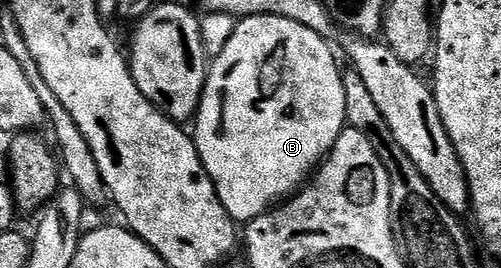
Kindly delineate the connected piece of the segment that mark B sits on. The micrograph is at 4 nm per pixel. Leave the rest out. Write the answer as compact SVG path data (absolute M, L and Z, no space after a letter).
M246 16L236 21L227 46L223 46L223 50L212 57L207 68L201 105L198 106L195 117L195 125L197 124L195 143L199 150L199 158L223 202L225 212L235 222L251 221L256 216L261 216L264 212L270 211L274 205L284 201L290 194L296 193L310 179L314 169L329 155L338 134L347 127L345 95L341 81L343 72L342 69L337 69L337 60L333 57L332 51L334 52L334 49L331 47L330 41L325 40L319 34L315 34L315 30L307 30L307 26L303 26L299 22L291 22L291 18Z

